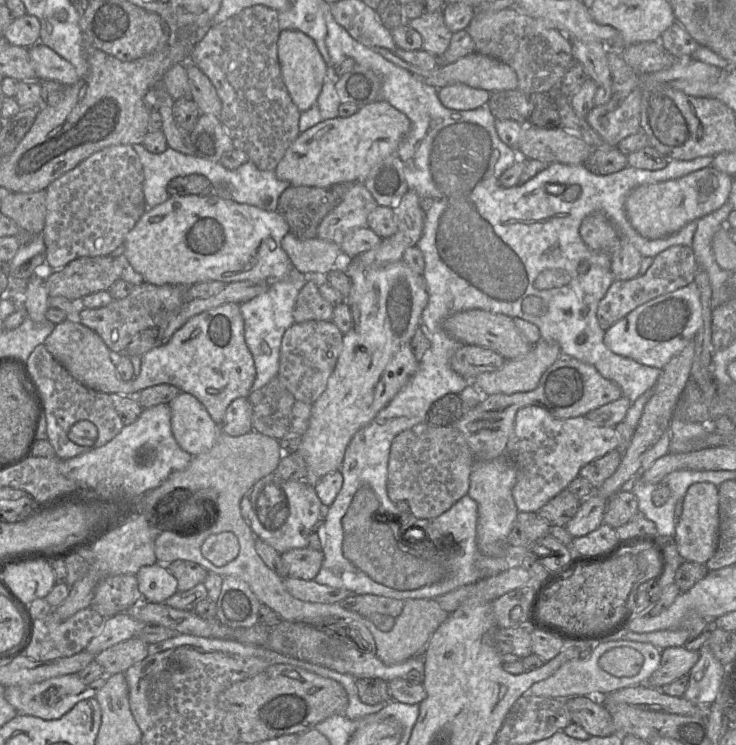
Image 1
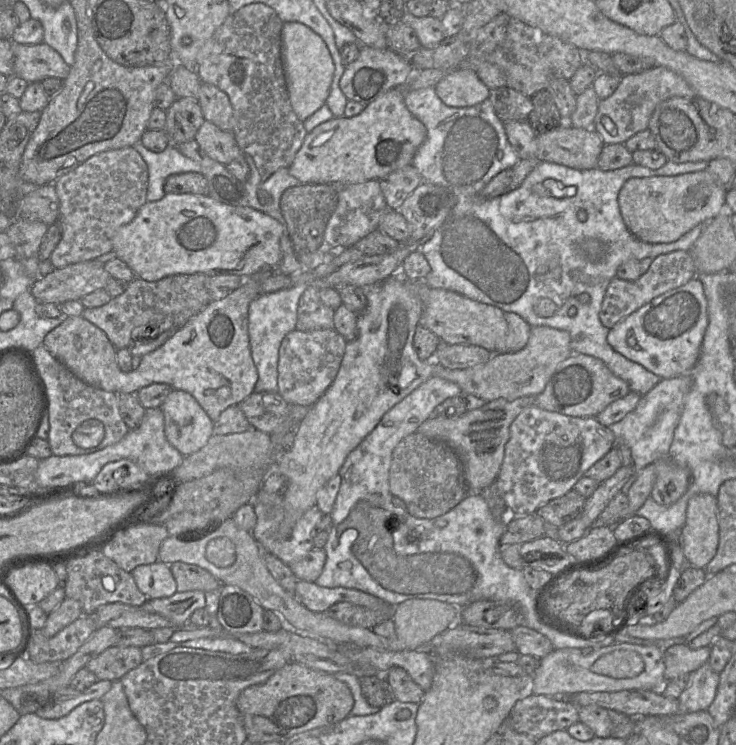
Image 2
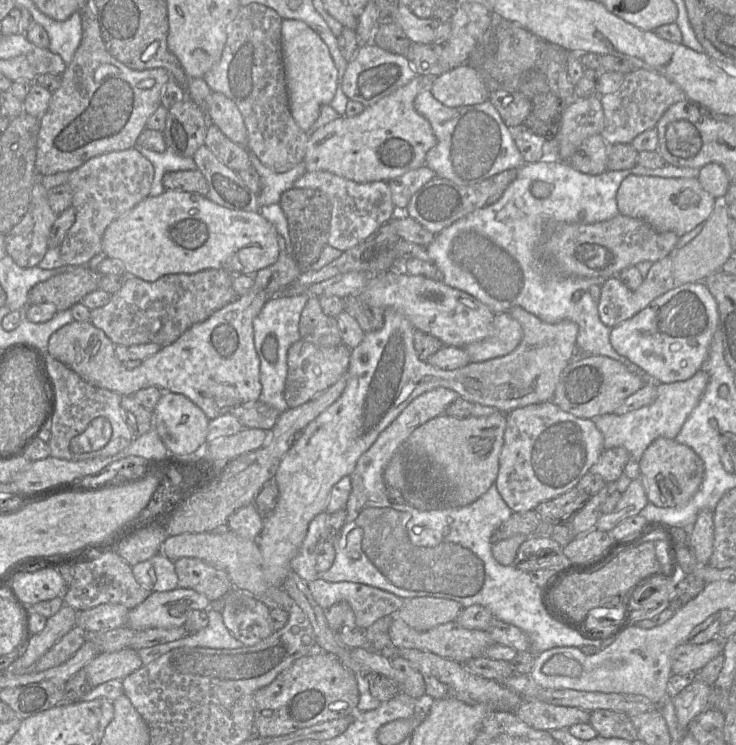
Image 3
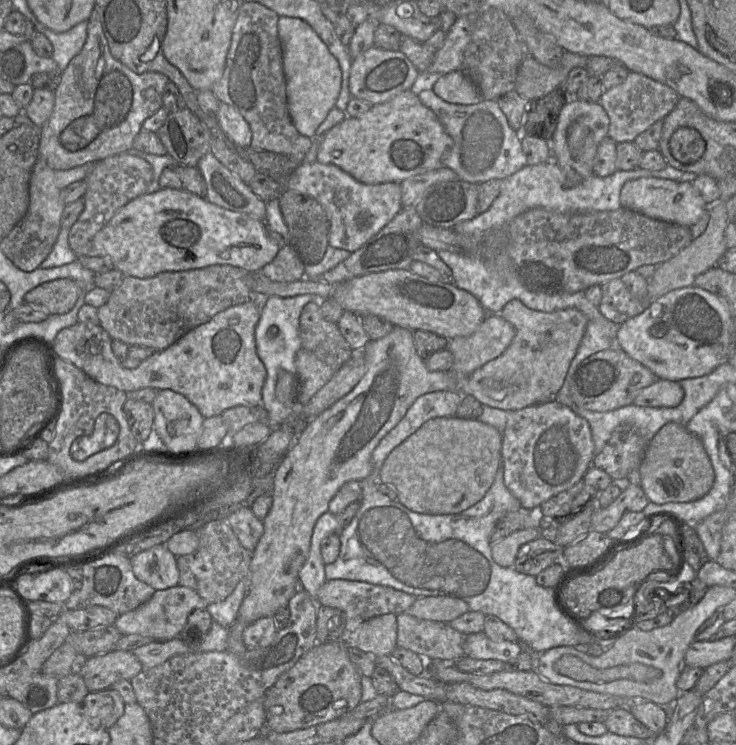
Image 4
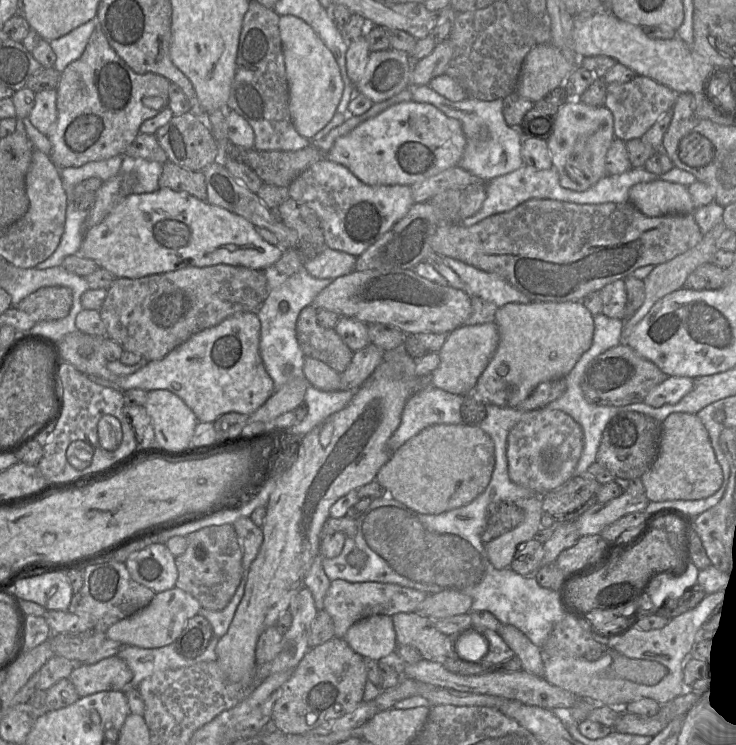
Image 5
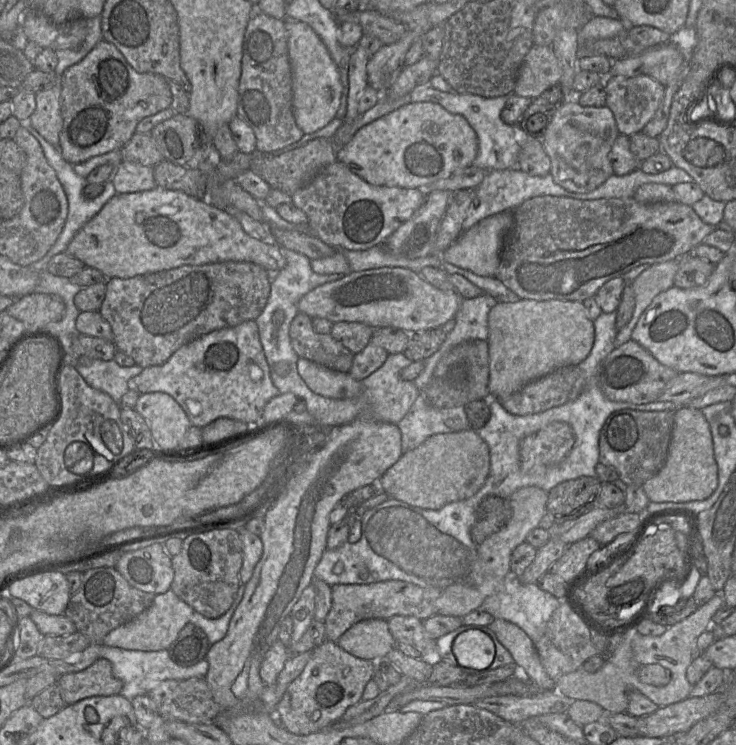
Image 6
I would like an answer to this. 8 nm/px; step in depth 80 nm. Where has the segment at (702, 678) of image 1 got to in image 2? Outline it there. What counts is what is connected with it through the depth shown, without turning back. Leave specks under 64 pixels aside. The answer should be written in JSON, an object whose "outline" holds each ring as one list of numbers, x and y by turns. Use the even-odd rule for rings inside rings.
{"outline":[[707,662,694,672,691,672,691,681,689,681,689,686,683,690,678,698,678,714,706,711,715,698,718,684,719,673,713,671]]}

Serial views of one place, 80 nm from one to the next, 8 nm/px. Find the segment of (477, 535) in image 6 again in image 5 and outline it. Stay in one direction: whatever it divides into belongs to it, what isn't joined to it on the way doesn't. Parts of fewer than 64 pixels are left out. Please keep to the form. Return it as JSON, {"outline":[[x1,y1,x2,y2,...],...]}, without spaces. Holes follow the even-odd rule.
{"outline":[[512,501,497,503,490,512,481,535,484,544,517,527,524,519,524,511]]}

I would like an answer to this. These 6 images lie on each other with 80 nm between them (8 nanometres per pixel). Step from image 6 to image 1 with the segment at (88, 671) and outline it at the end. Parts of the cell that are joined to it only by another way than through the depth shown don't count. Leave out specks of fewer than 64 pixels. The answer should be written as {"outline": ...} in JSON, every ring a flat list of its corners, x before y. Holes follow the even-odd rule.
{"outline":[[133,637,102,651,95,656,94,661,104,668,105,676,125,673,129,667,149,655,148,647,149,644,139,637]]}

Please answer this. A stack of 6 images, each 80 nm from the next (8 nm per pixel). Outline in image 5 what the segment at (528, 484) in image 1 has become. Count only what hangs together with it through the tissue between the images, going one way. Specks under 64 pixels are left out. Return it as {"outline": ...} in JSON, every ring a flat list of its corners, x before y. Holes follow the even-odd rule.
{"outline":[[544,407,524,412,507,439,509,477,517,485,543,496,574,476,583,447,582,427,563,411]]}

